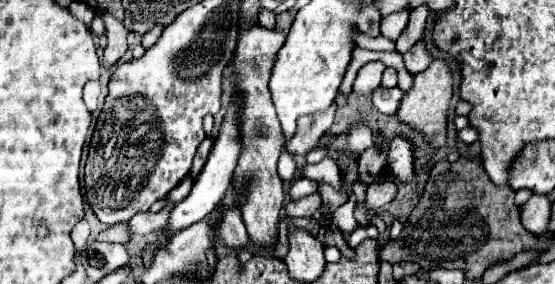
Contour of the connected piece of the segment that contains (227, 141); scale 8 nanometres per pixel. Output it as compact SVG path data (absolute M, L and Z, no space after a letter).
M234 95L232 103L230 103L230 109L228 109L228 113L226 113L226 117L224 117L222 129L220 129L220 137L216 139L216 143L214 143L214 147L212 147L212 153L210 153L210 157L208 157L208 163L204 165L200 177L194 181L194 187L192 187L190 195L188 195L182 203L178 203L178 205L174 207L174 211L170 213L170 221L168 221L168 227L166 227L168 231L162 233L160 241L156 241L156 245L166 243L166 239L172 237L174 231L182 231L184 227L202 221L210 211L214 211L214 209L218 207L218 203L222 201L226 189L230 187L232 171L234 171L234 167L236 167L236 159L238 159L238 151L240 151L240 131L238 131L238 127L240 127L240 103L238 103L238 97Z

